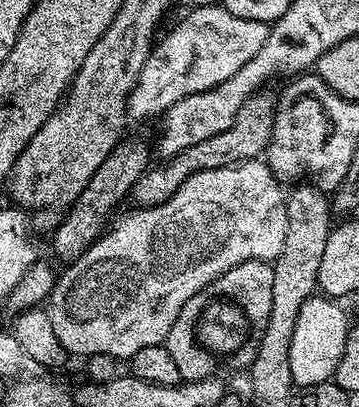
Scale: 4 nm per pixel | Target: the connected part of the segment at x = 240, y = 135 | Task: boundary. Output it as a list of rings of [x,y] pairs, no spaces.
[[[263,90],[252,94],[244,106],[240,106],[240,114],[232,118],[232,126],[212,138],[207,138],[197,146],[188,146],[180,154],[163,159],[162,164],[155,163],[146,169],[146,173],[139,178],[136,186],[130,192],[129,199],[139,208],[151,208],[157,204],[163,204],[192,178],[192,174],[200,174],[200,170],[220,170],[221,168],[233,168],[236,164],[243,164],[246,160],[257,160],[270,146],[270,139],[274,133],[274,106],[275,93]]]

